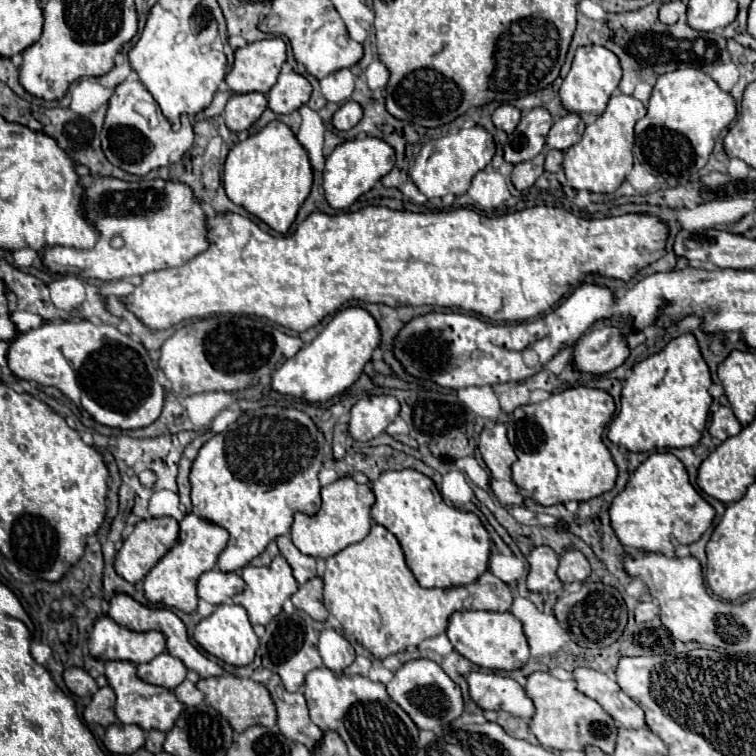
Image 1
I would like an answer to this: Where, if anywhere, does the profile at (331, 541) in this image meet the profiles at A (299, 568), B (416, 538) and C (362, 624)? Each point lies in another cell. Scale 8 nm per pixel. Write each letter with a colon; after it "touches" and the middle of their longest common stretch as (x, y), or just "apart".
A: touches (298, 548)
B: touches (374, 501)
C: touches (352, 543)

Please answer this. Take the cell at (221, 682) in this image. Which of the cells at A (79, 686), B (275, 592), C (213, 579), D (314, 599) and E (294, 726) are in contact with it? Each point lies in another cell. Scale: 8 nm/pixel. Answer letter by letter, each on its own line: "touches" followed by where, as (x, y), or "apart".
A: apart
B: apart
C: apart
D: apart
E: touches (273, 703)

